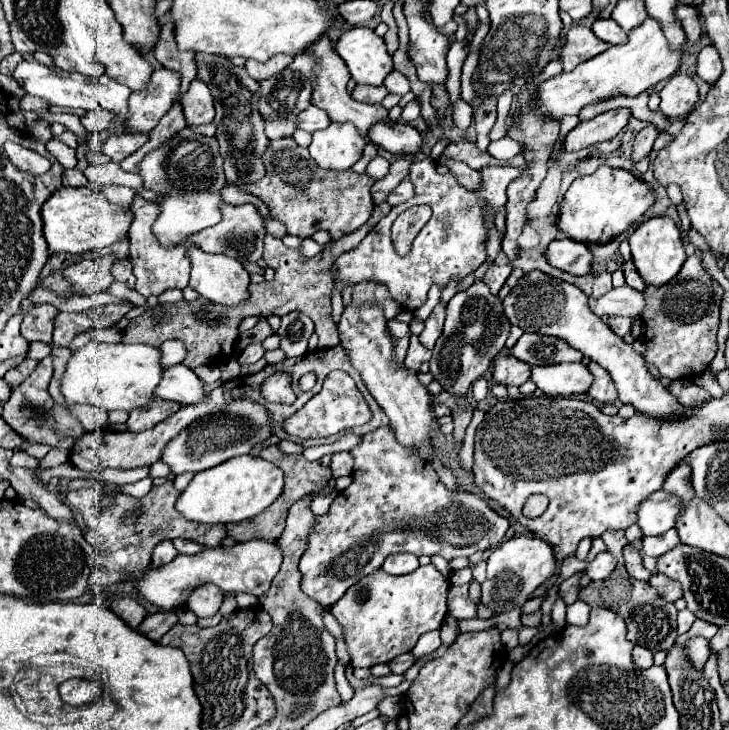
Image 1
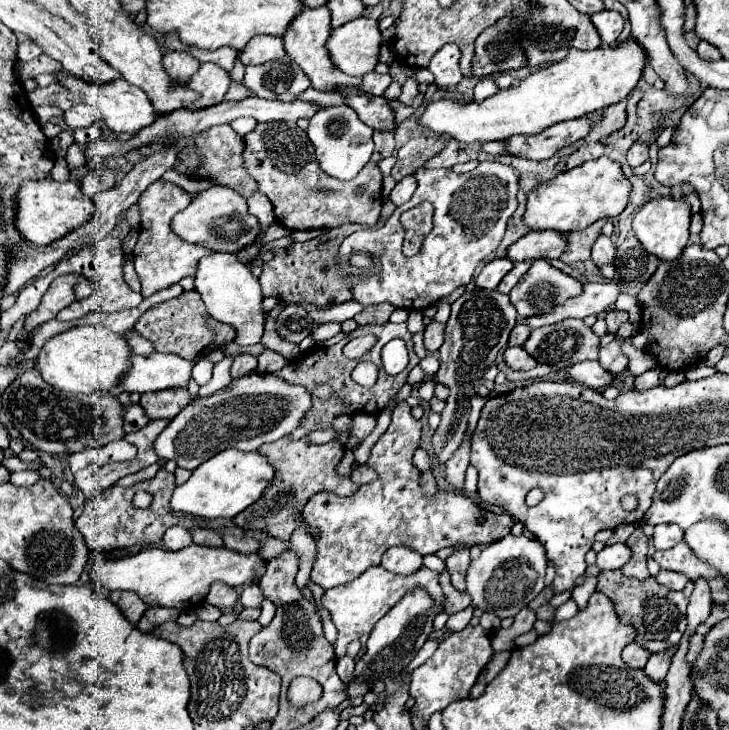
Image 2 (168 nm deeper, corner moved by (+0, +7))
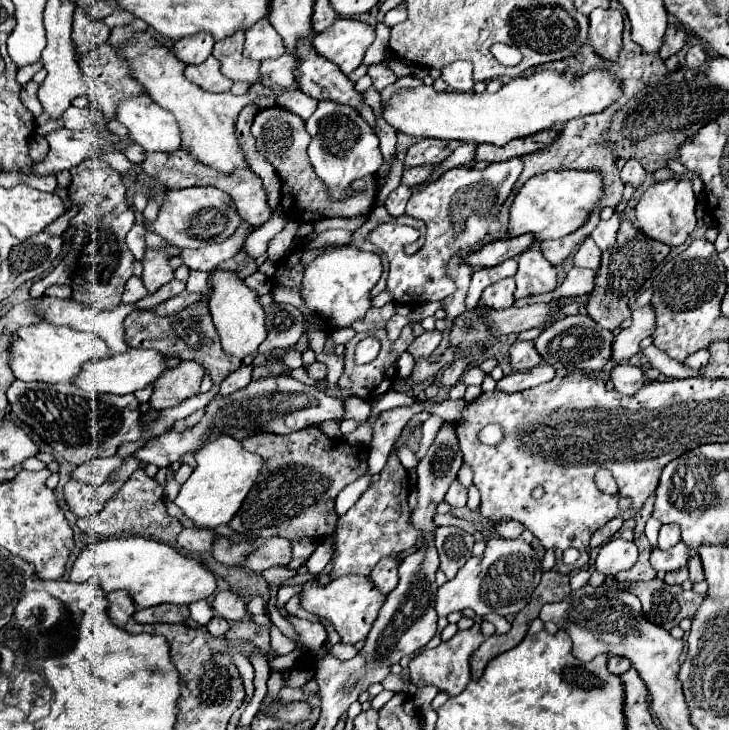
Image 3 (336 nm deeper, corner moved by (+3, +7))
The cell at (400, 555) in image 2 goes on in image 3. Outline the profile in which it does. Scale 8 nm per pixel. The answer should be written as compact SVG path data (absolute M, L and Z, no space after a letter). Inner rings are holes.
M382 559L374 571L370 573L372 583L382 591L382 595L388 595L396 583L398 583L398 561L394 559Z

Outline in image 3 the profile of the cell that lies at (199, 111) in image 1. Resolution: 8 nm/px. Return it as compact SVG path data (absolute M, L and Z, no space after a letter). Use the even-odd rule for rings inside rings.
M208 57L204 63L200 65L186 65L184 75L198 87L212 91L212 93L224 93L230 89L232 81L226 79L220 73L220 61L214 57Z

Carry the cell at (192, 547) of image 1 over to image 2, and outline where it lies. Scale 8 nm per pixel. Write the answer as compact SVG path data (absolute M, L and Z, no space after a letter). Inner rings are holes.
M195 527L195 529L191 529L191 537L193 537L193 543L197 543L197 545L207 545L207 547L221 547L223 545L221 535L211 529Z

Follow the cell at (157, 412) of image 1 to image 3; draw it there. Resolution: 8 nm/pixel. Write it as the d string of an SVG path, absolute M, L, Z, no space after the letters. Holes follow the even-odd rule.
M180 361L174 369L166 369L160 379L154 383L154 393L150 405L156 411L174 407L196 395L200 391L200 383L204 377L204 367L196 361Z

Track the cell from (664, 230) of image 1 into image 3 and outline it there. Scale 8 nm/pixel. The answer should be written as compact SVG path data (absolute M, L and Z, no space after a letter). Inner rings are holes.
M668 179L668 181L658 181L644 191L642 199L636 205L636 219L644 235L668 243L670 247L678 247L686 241L690 231L694 231L696 227L694 211L696 211L696 195L692 191L692 183Z

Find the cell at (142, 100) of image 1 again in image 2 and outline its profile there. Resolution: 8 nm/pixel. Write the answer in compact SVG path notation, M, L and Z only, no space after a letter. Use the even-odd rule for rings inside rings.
M167 51L163 55L163 69L171 75L171 79L175 79L175 83L187 83L199 69L199 61L189 53Z

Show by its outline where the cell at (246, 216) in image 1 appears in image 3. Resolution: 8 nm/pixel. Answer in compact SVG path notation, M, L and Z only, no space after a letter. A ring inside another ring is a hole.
M190 187L190 189L168 189L158 219L152 223L144 221L144 227L180 249L186 247L198 249L212 243L222 243L238 229L240 221L242 219L228 193L220 191L218 187Z

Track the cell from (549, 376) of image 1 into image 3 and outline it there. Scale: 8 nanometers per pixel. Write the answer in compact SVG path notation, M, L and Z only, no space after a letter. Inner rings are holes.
M620 363L612 369L610 373L612 381L614 381L614 387L618 393L622 395L634 395L636 391L640 391L640 387L644 387L644 375L642 375L642 369L636 367L636 365L626 365L626 363Z

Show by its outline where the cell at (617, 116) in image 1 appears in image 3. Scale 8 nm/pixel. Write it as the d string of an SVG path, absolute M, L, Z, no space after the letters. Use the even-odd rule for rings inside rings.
M592 69L582 77L572 77L570 73L558 75L556 71L540 71L530 77L518 77L502 85L492 93L456 93L456 91L436 91L430 85L420 85L414 89L398 89L388 103L382 105L382 117L396 131L420 137L420 139L460 139L482 143L476 147L474 161L508 161L534 153L556 141L558 133L552 131L556 123L566 123L574 117L588 113L600 113L610 103L620 97L620 83L612 73ZM550 129L550 131L544 131ZM538 131L538 133L536 133ZM536 133L536 135L532 135ZM528 137L528 139L518 139ZM492 145L504 147L492 147Z

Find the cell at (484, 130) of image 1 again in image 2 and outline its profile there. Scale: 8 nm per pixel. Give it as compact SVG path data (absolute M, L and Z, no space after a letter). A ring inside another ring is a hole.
M491 77L481 79L481 81L475 85L475 101L477 101L477 103L481 103L481 101L485 101L487 97L495 95L497 91L499 91L499 87L497 87L495 79L491 79Z

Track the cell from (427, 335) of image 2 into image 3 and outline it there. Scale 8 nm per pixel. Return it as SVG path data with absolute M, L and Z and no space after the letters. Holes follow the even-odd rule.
M428 331L428 333L422 333L420 337L416 337L412 341L412 345L408 347L408 353L414 357L414 361L422 359L422 357L430 357L432 351L440 345L440 339L442 339L442 333L440 331Z

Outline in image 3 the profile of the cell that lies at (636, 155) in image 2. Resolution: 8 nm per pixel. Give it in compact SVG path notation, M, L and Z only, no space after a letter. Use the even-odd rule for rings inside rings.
M630 159L626 161L624 169L620 171L620 179L624 185L632 185L634 189L638 189L646 181L646 171L642 169L642 165L636 159Z

